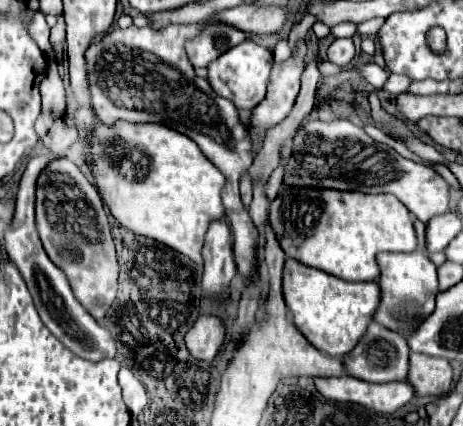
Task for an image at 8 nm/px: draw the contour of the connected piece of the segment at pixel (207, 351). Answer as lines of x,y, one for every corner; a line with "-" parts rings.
211,314
201,316
191,326
191,330
187,332
185,342
187,342
189,352
197,360
211,362
219,354
219,350
225,342
225,324
223,324
223,320
217,318
217,316
211,316

